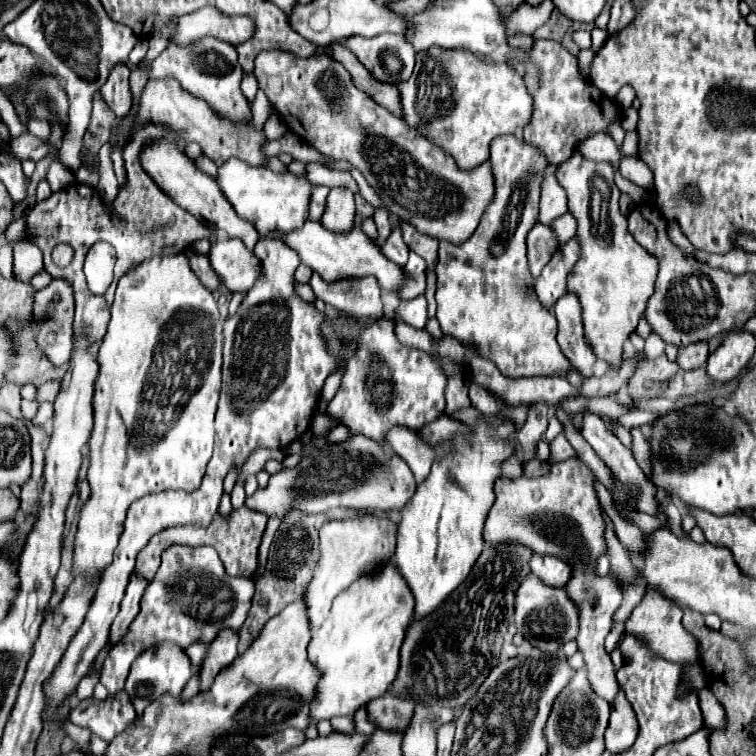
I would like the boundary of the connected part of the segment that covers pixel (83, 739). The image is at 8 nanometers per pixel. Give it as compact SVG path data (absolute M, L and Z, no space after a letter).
M66 721L66 723L64 723L64 731L66 731L66 735L68 735L82 751L88 751L88 741L90 741L90 731L88 731L88 729L76 727L76 725L72 725L70 721Z

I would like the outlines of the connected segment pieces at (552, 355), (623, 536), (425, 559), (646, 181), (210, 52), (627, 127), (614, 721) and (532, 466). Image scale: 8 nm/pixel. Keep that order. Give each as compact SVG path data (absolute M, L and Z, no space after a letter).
M514 135L492 141L490 163L496 197L478 229L460 245L440 241L436 317L442 333L474 347L480 357L490 359L510 379L536 375L566 377L570 361L556 343L556 317L538 303L534 293L528 293L532 291L532 275L526 259L526 235L538 223L540 189L550 163L536 145L518 141Z
M604 499L602 507L604 507L606 515L612 519L612 523L614 523L614 531L616 531L620 543L622 543L630 553L638 553L638 551L642 551L642 549L644 549L644 539L646 539L646 537L644 537L644 533L640 531L640 527L634 525L634 523L624 521L624 519L616 513L616 507L612 505L610 499Z
M470 387L470 399L484 419L474 427L472 437L454 435L454 455L434 461L428 479L418 485L416 495L400 511L402 521L398 525L394 565L406 579L416 601L410 625L434 613L464 577L468 577L484 549L482 527L494 503L492 487L496 477L500 477L500 463L512 455L508 441L514 439L516 429L498 417L496 397L484 387Z
M639 157L621 158L618 171L624 178L647 191L655 190L653 173Z
M206 37L204 41L196 41L190 47L178 47L170 43L152 63L148 69L148 79L150 77L176 77L180 81L182 89L192 93L194 97L204 99L210 109L232 123L252 123L252 111L250 111L250 101L244 97L240 89L242 81L242 67L238 63L236 49L228 45L226 41Z
M634 107L624 109L624 113L622 113L622 127L624 127L624 131L634 131L636 123L638 123L638 111Z
M620 691L612 703L610 725L606 729L606 749L610 753L626 751L636 741L636 733L638 733L636 715L632 713L632 705L628 705L628 699Z
M536 457L524 463L524 475L526 477L540 477L540 475L548 473L548 469L550 469L550 465L540 461L540 459L536 459Z

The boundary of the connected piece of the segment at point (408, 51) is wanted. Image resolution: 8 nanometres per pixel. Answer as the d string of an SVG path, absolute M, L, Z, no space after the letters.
M384 33L370 39L348 37L348 41L340 43L348 47L378 81L394 85L412 75L416 51L404 41L404 35Z

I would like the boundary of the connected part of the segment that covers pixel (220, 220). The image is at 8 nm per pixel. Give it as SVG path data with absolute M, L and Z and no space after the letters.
M148 141L144 147L144 153L140 155L142 159L142 167L148 171L148 175L160 185L160 189L164 189L180 207L188 209L190 213L194 213L196 217L202 217L204 221L212 223L218 231L226 233L230 239L242 239L248 249L252 249L258 241L258 233L256 229L248 223L242 221L236 211L232 209L232 205L226 201L226 197L220 193L218 183L208 177L206 173L202 173L192 161L188 161L188 157L184 153L180 153L180 149L172 143L172 141Z

